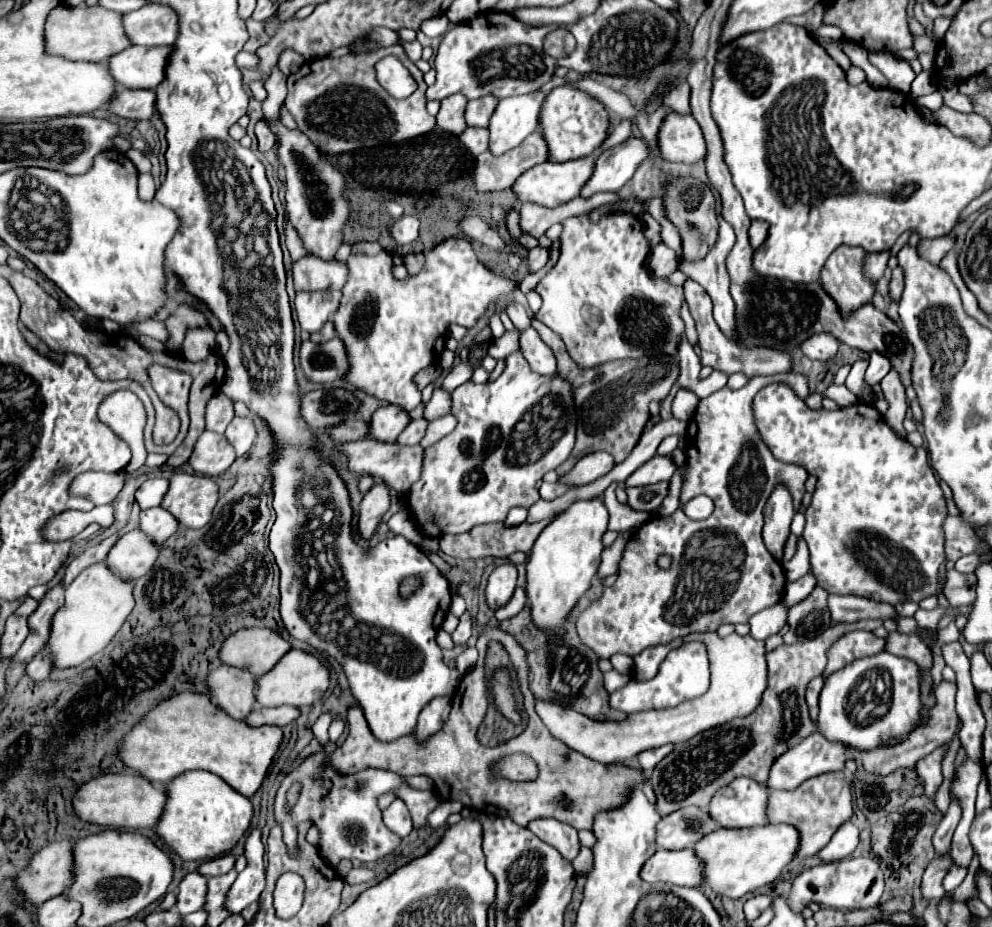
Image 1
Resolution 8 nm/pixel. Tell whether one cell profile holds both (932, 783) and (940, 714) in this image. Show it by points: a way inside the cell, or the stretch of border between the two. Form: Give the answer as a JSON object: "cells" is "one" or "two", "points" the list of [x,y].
{"cells":"two","points":[[915,767],[915,763],[919,759],[929,756],[930,753],[932,753],[937,748],[944,746],[945,744],[950,744]]}

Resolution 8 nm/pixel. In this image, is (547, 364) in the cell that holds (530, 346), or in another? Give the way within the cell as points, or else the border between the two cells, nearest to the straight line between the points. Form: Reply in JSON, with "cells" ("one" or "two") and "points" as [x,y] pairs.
{"cells":"one","points":[[539,350]]}

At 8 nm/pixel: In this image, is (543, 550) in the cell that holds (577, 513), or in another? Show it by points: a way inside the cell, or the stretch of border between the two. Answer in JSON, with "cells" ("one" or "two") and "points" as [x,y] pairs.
{"cells":"one","points":[[546,542]]}

